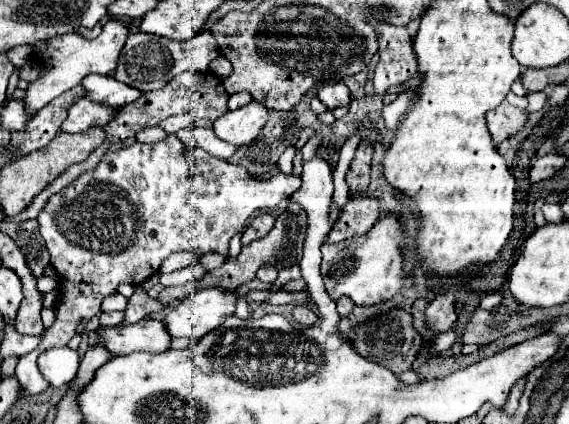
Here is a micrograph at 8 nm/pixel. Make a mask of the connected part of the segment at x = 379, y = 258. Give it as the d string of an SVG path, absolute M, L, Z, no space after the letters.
M394 215L380 219L364 237L354 237L340 245L324 245L322 249L322 277L324 289L332 301L348 297L354 305L376 305L392 299L402 283L402 265L404 257L400 253L402 227Z

